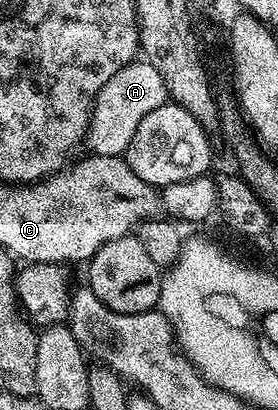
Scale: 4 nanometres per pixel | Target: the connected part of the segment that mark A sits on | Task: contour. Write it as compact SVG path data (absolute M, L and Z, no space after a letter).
M135 59L127 67L115 74L99 91L93 103L93 113L89 116L89 131L85 134L84 144L89 145L88 152L93 155L111 155L120 157L127 151L131 143L131 135L135 135L135 127L155 107L166 104L170 100L167 87L163 83L163 75L144 59Z

